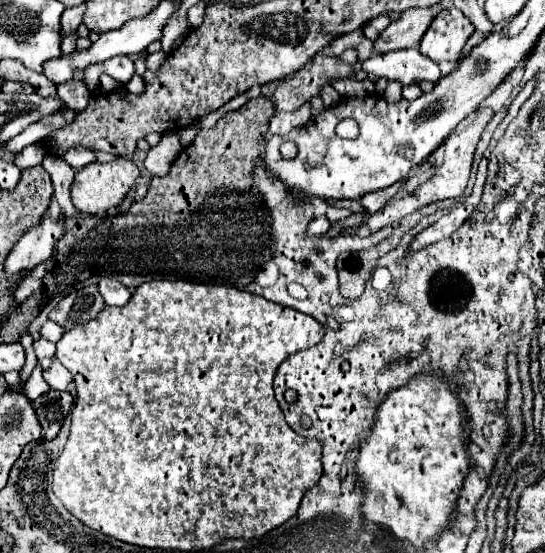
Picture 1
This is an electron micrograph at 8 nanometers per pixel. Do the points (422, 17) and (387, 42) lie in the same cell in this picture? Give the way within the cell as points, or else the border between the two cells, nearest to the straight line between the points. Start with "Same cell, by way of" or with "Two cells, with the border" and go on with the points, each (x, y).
Same cell, by way of (409, 35)

